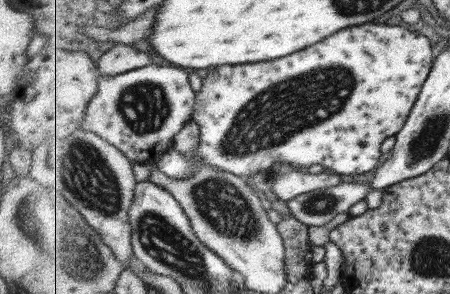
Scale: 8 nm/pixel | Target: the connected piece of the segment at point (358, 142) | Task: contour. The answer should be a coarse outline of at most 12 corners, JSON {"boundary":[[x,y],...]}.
{"boundary":[[371,21],[280,59],[217,67],[194,156],[375,172],[433,65]]}

